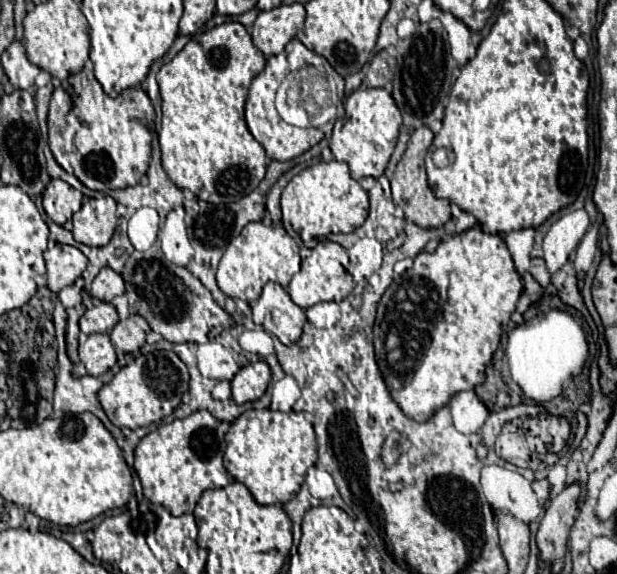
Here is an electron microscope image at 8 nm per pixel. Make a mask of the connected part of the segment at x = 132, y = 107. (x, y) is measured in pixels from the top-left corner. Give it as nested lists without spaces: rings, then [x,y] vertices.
[[[82,69],[80,73],[68,77],[54,89],[48,111],[48,133],[50,133],[50,151],[60,167],[68,173],[74,173],[88,189],[94,191],[112,191],[136,185],[140,177],[148,171],[152,161],[152,135],[154,135],[155,110],[150,98],[141,88],[122,91],[116,99],[106,95],[100,83],[94,79],[92,71]]]

